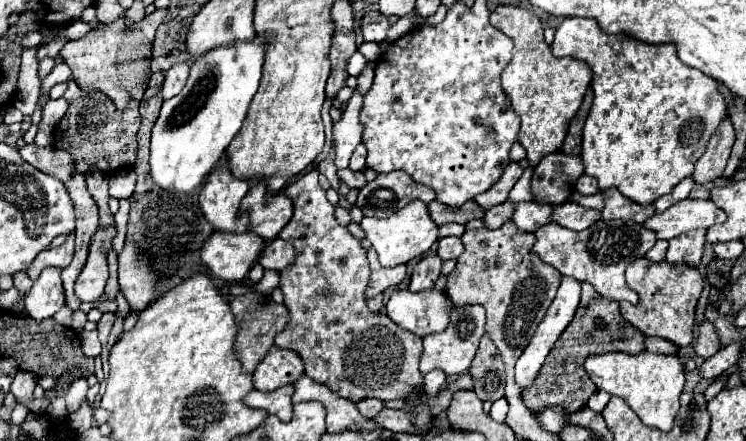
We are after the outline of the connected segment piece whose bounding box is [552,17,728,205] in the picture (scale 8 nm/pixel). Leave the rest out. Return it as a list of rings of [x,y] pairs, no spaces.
[[[572,17],[572,19],[566,19],[558,31],[556,31],[556,37],[554,37],[554,43],[552,43],[552,53],[556,57],[576,57],[576,59],[582,59],[590,65],[594,77],[592,77],[592,89],[594,89],[594,103],[592,103],[592,109],[588,113],[588,119],[584,123],[584,137],[582,137],[582,161],[584,161],[584,167],[586,167],[586,175],[592,175],[598,179],[598,187],[604,191],[608,187],[618,187],[618,191],[632,199],[634,203],[640,203],[640,205],[648,205],[652,201],[656,201],[658,197],[666,195],[668,191],[672,191],[672,187],[676,183],[680,183],[684,177],[692,175],[694,173],[694,165],[696,161],[700,159],[700,155],[704,153],[706,145],[708,145],[708,139],[712,135],[712,131],[716,131],[716,127],[720,125],[720,121],[726,117],[726,105],[724,105],[724,99],[718,91],[718,85],[712,77],[704,75],[702,71],[698,69],[692,69],[688,65],[684,65],[678,57],[676,57],[676,47],[674,45],[648,45],[648,43],[642,43],[642,41],[636,41],[632,37],[626,37],[626,35],[606,35],[604,31],[600,31],[598,23],[594,19],[578,19],[578,17]]]

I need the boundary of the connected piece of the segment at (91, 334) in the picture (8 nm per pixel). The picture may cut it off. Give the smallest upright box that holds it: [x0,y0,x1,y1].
[80,329,102,357]

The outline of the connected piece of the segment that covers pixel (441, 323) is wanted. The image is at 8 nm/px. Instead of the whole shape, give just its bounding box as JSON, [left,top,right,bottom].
[386,289,452,337]

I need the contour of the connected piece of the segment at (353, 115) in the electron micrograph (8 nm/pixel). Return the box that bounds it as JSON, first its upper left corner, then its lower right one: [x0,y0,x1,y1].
[332,89,362,169]

